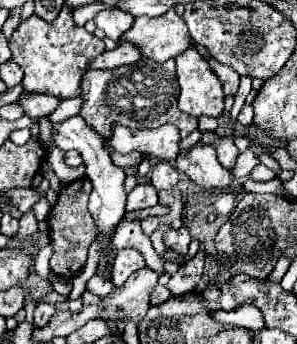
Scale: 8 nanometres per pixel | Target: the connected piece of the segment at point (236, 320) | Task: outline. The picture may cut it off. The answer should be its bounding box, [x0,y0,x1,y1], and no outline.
[212,304,264,328]

